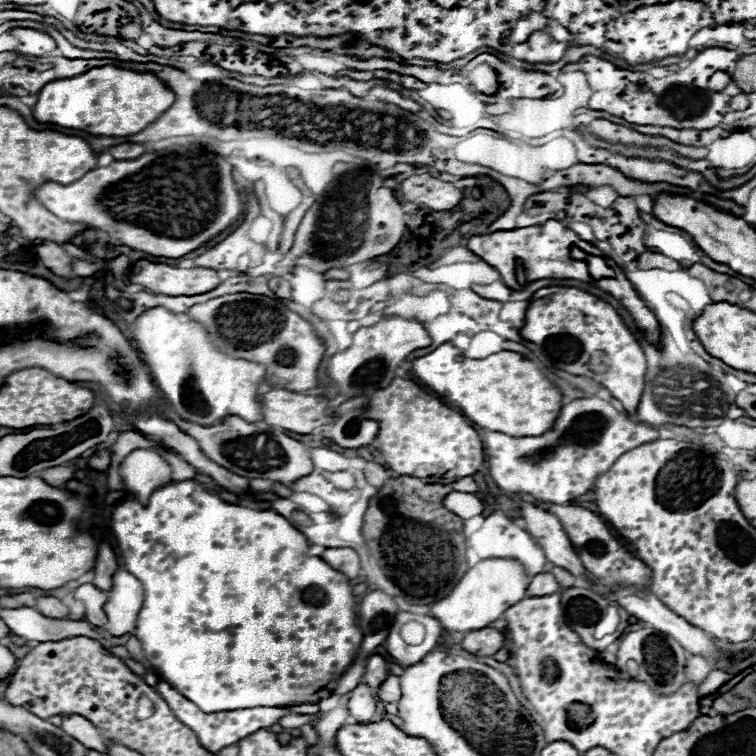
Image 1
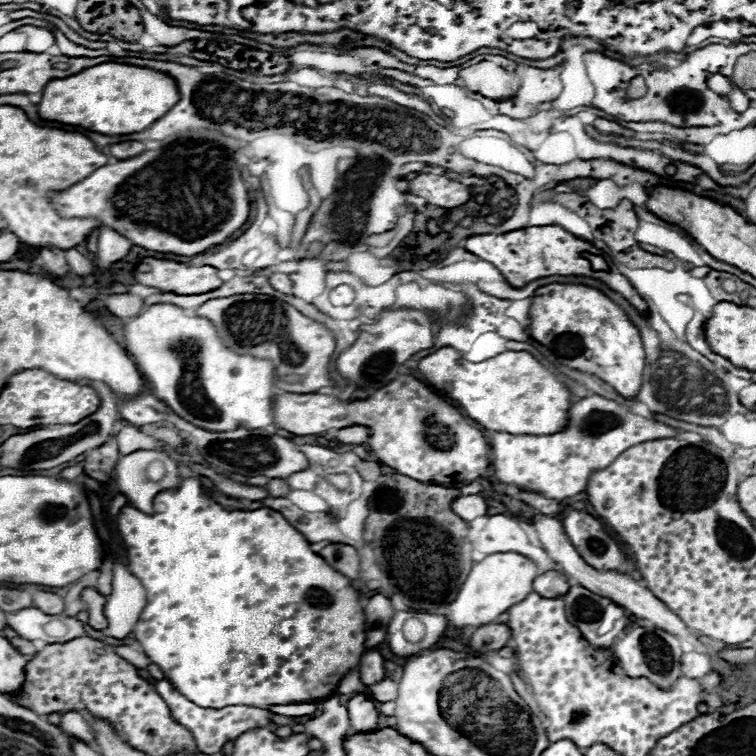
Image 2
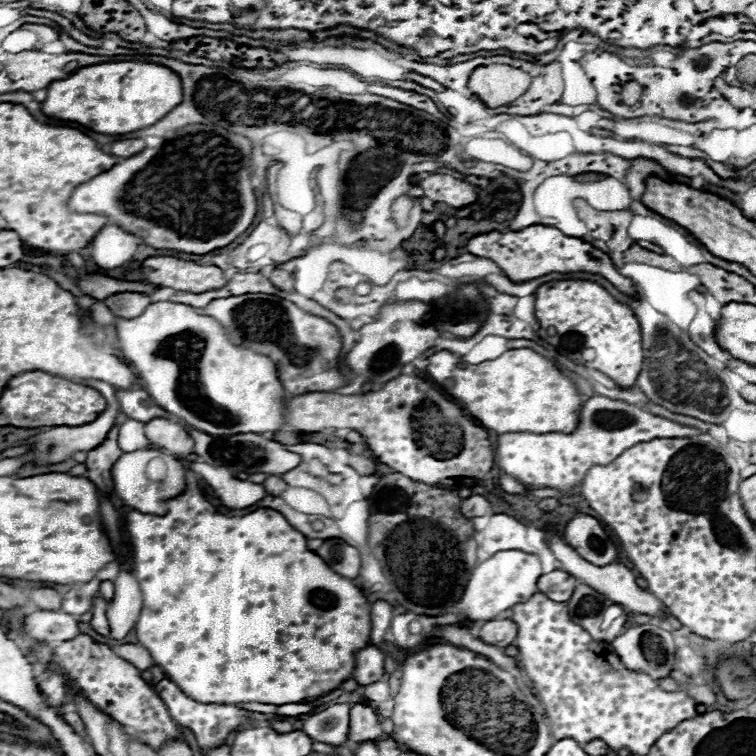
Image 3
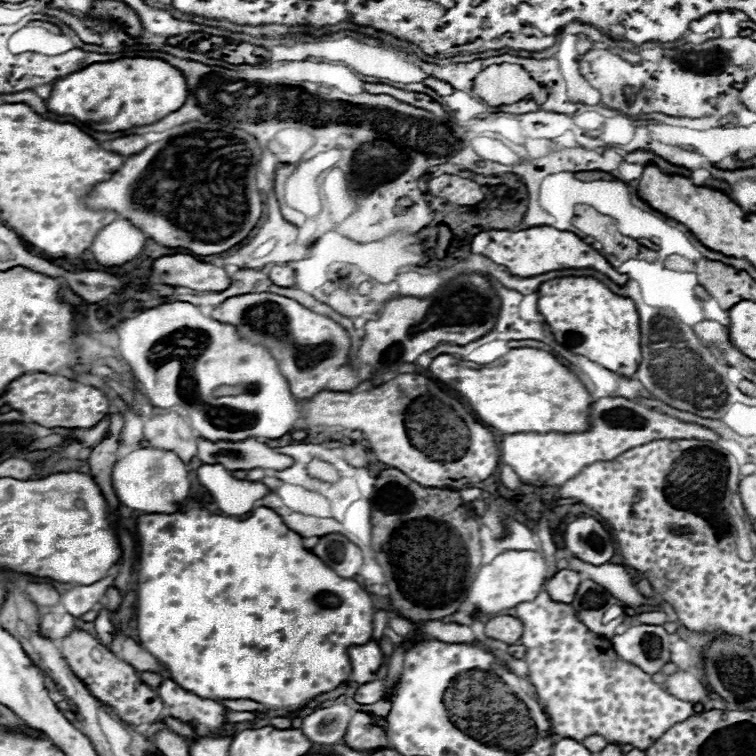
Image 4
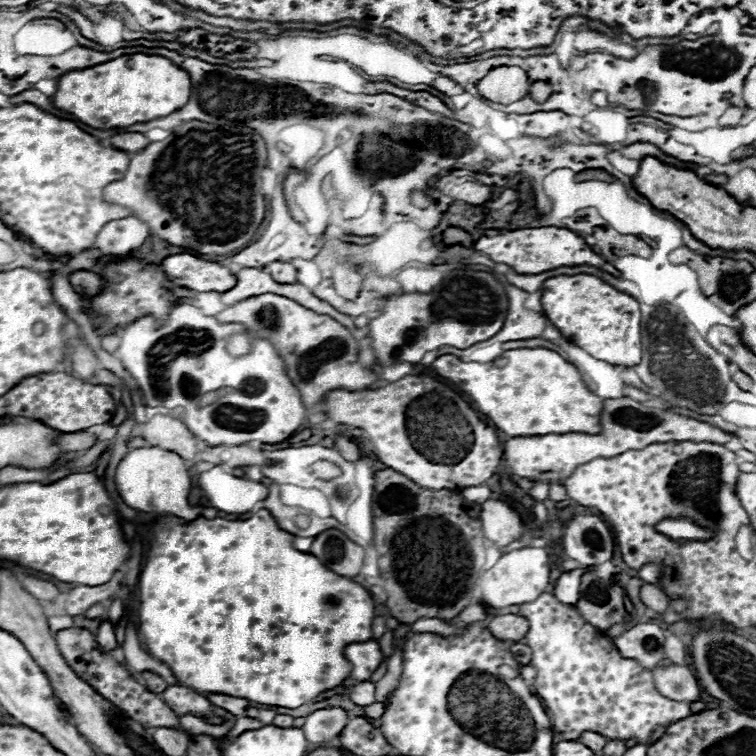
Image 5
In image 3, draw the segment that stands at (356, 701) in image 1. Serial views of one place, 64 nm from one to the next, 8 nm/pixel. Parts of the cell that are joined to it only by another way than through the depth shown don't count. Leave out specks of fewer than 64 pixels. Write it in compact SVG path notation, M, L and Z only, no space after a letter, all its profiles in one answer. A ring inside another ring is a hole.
M364 702L350 704L350 732L348 740L352 742L364 742L364 740L378 740L384 732L380 728L378 716L372 706Z

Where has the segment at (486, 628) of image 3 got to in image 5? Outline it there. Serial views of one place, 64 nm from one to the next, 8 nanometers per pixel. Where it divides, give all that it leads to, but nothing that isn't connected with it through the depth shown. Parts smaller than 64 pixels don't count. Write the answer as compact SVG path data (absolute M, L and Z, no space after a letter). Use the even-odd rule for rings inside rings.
M506 614L506 616L496 616L488 622L488 630L492 636L498 640L510 640L518 642L526 632L528 632L528 622L522 616L516 614Z

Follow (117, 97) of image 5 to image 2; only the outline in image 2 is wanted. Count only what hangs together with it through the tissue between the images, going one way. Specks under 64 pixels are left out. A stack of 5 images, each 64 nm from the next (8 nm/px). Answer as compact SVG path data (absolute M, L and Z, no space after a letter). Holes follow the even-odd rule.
M108 62L86 68L68 78L48 82L42 90L42 100L38 102L38 116L42 120L82 126L90 132L106 136L120 136L146 130L150 124L162 118L178 102L178 98L180 94L176 82L168 74Z

